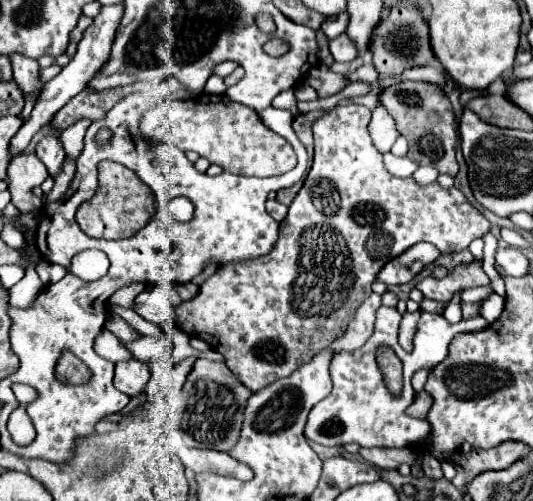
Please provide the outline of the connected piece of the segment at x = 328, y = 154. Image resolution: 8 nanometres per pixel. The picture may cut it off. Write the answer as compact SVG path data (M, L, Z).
M349 102L334 107L322 119L316 119L312 125L312 169L280 225L280 237L272 253L254 261L222 265L204 281L204 287L200 287L194 299L182 301L174 311L178 327L200 335L212 349L218 349L226 357L226 365L252 391L260 391L288 377L294 369L308 363L316 353L344 335L356 309L372 293L376 275L390 259L420 241L434 243L442 253L460 253L474 239L484 237L492 227L460 189L444 189L438 183L424 187L412 177L400 179L390 175L384 167L382 153L374 147L368 133L370 117L372 111L368 107Z

